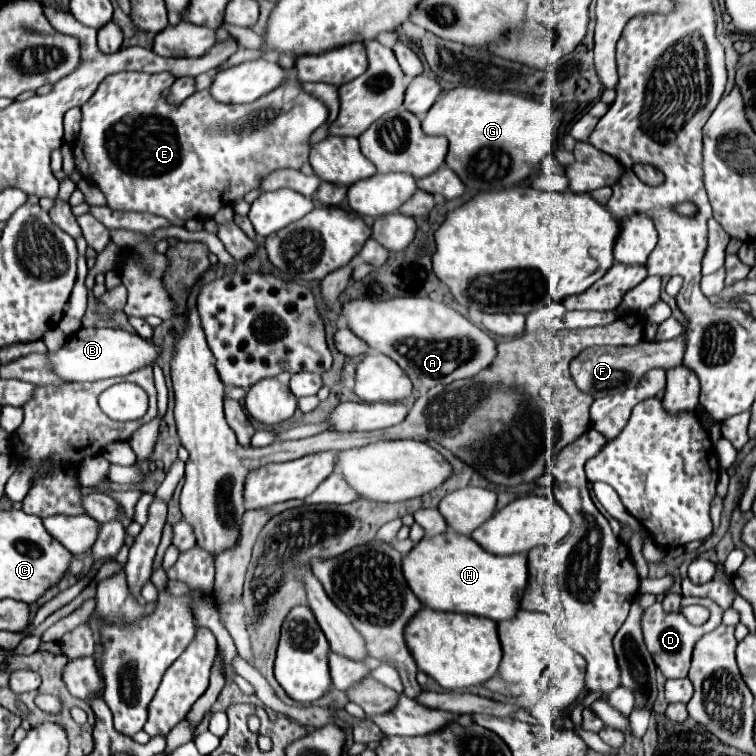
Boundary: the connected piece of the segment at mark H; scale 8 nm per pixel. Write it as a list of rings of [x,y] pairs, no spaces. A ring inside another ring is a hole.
[[[446,530],[436,538],[422,538],[414,544],[404,556],[402,570],[410,590],[420,598],[422,606],[442,612],[484,616],[494,622],[510,620],[516,614],[528,580],[524,554],[494,556],[480,548],[470,536],[452,530]]]

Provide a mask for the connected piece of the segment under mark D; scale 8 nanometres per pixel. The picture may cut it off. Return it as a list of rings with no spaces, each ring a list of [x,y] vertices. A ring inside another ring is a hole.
[[[682,598],[682,606],[688,606],[688,604],[702,604],[702,606],[706,606],[710,610],[710,618],[702,626],[694,626],[680,612],[666,614],[662,610],[662,604],[660,602],[652,604],[644,612],[644,616],[642,616],[642,632],[644,632],[646,646],[648,646],[650,654],[654,656],[654,662],[660,666],[660,670],[662,670],[662,674],[666,678],[684,678],[688,674],[688,668],[690,668],[690,656],[692,656],[694,642],[698,638],[702,638],[702,634],[712,632],[722,622],[724,610],[716,602],[712,602],[710,598]]]

